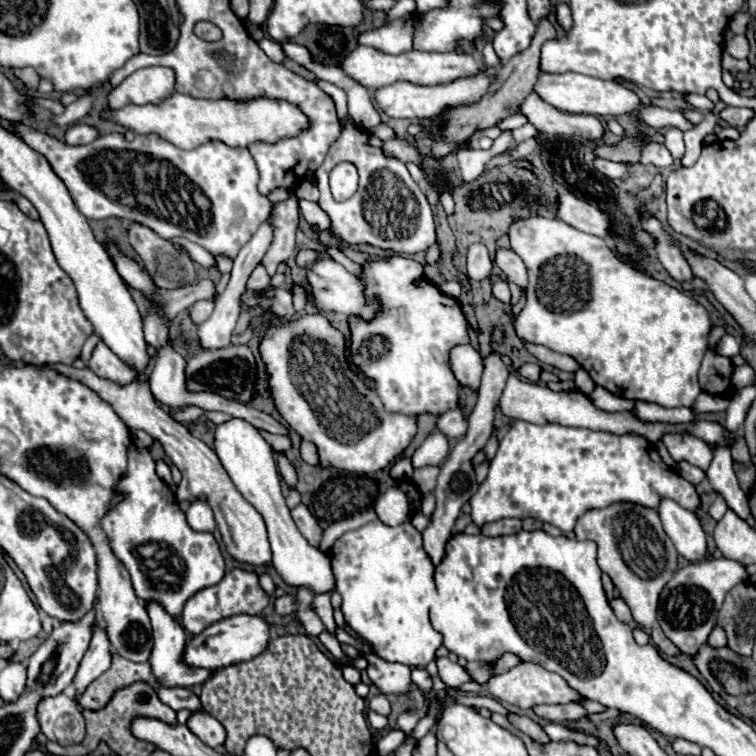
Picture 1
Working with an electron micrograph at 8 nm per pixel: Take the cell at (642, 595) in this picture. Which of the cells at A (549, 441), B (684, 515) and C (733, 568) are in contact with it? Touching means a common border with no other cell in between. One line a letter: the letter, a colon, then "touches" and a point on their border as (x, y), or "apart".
A: touches (614, 503)
B: touches (668, 535)
C: touches (659, 595)

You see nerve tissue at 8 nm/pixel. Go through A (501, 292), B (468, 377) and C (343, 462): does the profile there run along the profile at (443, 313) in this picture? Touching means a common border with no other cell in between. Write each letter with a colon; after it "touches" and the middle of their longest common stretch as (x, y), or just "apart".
A: apart
B: touches (451, 366)
C: touches (385, 408)

